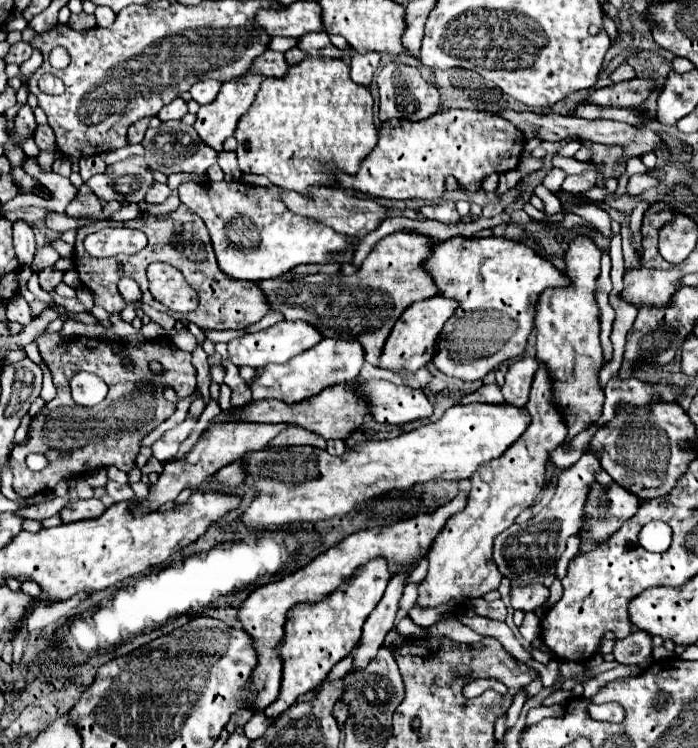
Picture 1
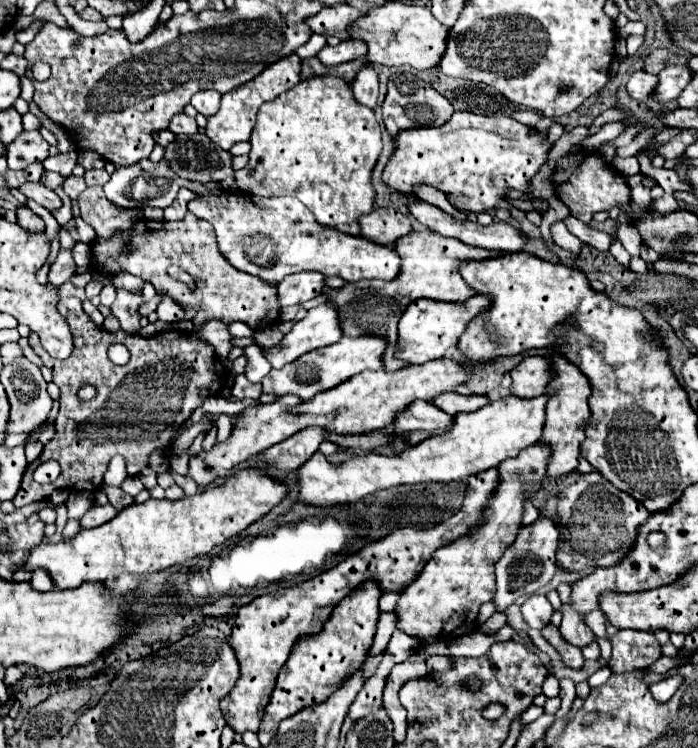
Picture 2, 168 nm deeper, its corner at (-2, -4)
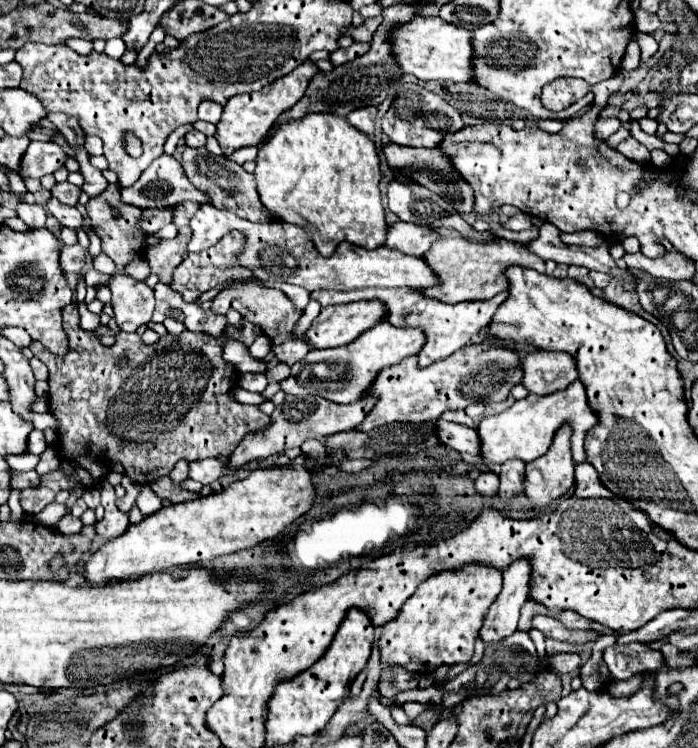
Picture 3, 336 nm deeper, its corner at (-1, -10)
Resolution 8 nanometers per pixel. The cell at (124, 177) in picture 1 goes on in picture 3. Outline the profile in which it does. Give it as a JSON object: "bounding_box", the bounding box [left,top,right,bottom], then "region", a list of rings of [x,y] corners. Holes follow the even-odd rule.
{"bounding_box":[120,155,208,209],"region":[[[160,155],[140,175],[140,179],[132,187],[122,187],[120,199],[122,199],[122,203],[128,203],[128,205],[134,205],[140,209],[168,209],[180,201],[196,201],[200,205],[208,203],[208,197],[202,191],[196,191],[196,187],[192,187],[192,183],[188,181],[188,177],[182,171],[182,165],[170,155]]]}

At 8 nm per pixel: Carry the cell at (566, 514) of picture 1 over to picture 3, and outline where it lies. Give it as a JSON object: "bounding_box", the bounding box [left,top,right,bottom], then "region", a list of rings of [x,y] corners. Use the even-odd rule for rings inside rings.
{"bounding_box":[480,559,532,643],"region":[[[516,559],[502,571],[502,575],[504,587],[488,609],[480,629],[480,639],[484,643],[498,643],[500,639],[510,637],[516,631],[520,609],[528,601],[532,581],[528,559]]]}

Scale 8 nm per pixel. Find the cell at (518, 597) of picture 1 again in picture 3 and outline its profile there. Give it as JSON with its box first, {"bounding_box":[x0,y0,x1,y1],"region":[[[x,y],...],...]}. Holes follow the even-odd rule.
{"bounding_box":[532,615,596,643],"region":[[[536,615],[536,617],[532,619],[532,627],[538,629],[538,631],[542,631],[546,637],[554,637],[554,639],[562,639],[562,641],[584,643],[584,641],[596,639],[596,635],[592,635],[592,633],[566,629],[558,619],[554,619],[554,617],[546,617],[546,615]]]}

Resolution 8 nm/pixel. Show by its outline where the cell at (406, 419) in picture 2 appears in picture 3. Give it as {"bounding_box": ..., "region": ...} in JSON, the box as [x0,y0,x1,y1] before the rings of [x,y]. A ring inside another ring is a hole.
{"bounding_box":[434,419,480,455],"region":[[[438,419],[434,433],[440,439],[440,443],[444,443],[444,445],[460,451],[460,453],[468,453],[468,455],[480,453],[480,441],[478,441],[476,429]]]}

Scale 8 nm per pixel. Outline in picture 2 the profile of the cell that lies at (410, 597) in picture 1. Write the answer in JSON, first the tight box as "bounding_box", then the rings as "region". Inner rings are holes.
{"bounding_box":[369,613,397,657],"region":[[[381,613],[379,627],[377,627],[377,633],[375,633],[375,641],[373,641],[373,647],[369,651],[371,657],[375,657],[375,655],[379,655],[379,653],[385,651],[391,635],[395,631],[395,623],[397,623],[397,619],[393,617],[393,613]]]}

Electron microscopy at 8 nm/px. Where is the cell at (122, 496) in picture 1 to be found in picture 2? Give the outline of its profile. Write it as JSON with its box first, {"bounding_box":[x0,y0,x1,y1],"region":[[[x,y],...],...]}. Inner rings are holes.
{"bounding_box":[103,486,133,509],"region":[[[104,486],[103,491],[115,509],[123,509],[123,507],[127,507],[127,505],[133,503],[133,497],[127,495],[121,487]]]}

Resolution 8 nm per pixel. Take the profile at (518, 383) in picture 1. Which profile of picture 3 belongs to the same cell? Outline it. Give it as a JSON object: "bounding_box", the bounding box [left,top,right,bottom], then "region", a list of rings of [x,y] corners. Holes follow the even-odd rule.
{"bounding_box":[522,351,578,395],"region":[[[534,351],[522,359],[522,385],[528,393],[548,395],[562,391],[578,379],[576,363],[566,353]]]}

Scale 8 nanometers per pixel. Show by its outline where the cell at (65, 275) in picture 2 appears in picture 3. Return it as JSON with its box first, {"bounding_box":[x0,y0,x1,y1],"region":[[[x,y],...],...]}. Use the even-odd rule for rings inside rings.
{"bounding_box":[60,243,86,273],"region":[[[78,243],[72,247],[64,245],[60,251],[60,269],[64,273],[80,273],[84,267],[84,257],[86,257],[86,251]]]}

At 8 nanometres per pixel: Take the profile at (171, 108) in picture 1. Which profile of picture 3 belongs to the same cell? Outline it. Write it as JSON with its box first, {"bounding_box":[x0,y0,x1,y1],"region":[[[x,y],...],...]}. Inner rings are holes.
{"bounding_box":[184,129,206,147],"region":[[[192,129],[192,131],[188,131],[188,133],[184,135],[184,141],[186,141],[186,145],[190,145],[190,147],[204,147],[206,135],[200,133],[200,131],[196,131],[196,129]]]}

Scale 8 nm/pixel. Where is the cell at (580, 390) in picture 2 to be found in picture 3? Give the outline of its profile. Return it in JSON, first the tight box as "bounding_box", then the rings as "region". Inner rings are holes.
{"bounding_box":[526,427,574,507],"region":[[[560,427],[552,447],[526,465],[526,495],[538,507],[546,507],[552,499],[564,495],[574,485],[574,461],[570,451],[572,431]]]}

